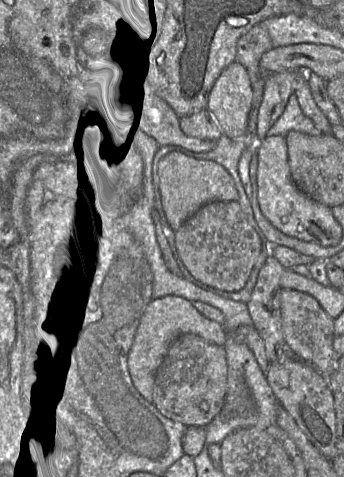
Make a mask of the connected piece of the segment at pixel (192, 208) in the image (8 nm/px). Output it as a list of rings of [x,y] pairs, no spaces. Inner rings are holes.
[[[177,146],[160,148],[152,159],[152,178],[155,194],[160,195],[163,211],[171,228],[176,231],[190,216],[204,204],[217,200],[237,200],[238,192],[229,172],[218,162],[210,159],[200,159],[184,153],[186,150]]]

